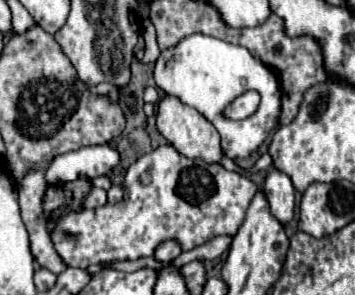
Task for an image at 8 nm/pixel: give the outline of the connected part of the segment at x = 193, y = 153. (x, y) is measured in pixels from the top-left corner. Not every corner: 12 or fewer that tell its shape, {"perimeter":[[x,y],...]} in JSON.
{"perimeter":[[177,97],[157,103],[159,133],[185,157],[221,159],[217,129]]}

